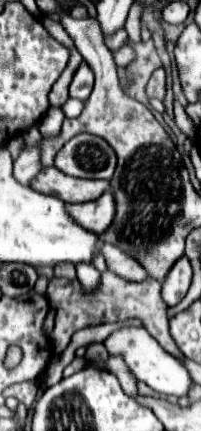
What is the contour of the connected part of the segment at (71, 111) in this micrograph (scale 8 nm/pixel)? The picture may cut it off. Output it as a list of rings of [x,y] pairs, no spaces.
[[[70,99],[70,101],[66,101],[66,107],[62,107],[62,111],[64,111],[64,115],[66,115],[68,119],[72,119],[72,117],[78,117],[78,115],[82,113],[82,107],[84,107],[82,101]]]

